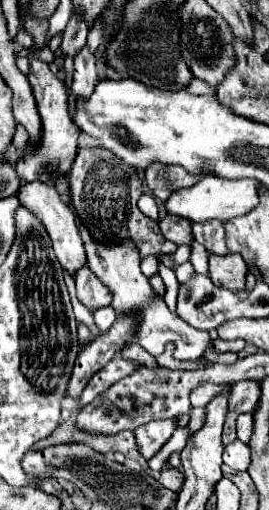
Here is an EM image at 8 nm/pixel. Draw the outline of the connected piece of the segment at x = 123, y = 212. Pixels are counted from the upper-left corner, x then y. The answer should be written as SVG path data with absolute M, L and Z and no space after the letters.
M79 148L73 170L69 172L69 190L71 204L93 240L103 244L119 244L123 240L131 240L139 248L141 260L147 256L173 254L177 250L177 246L161 234L159 224L137 208L137 200L143 194L143 182L137 170L121 162L113 152L105 148Z

